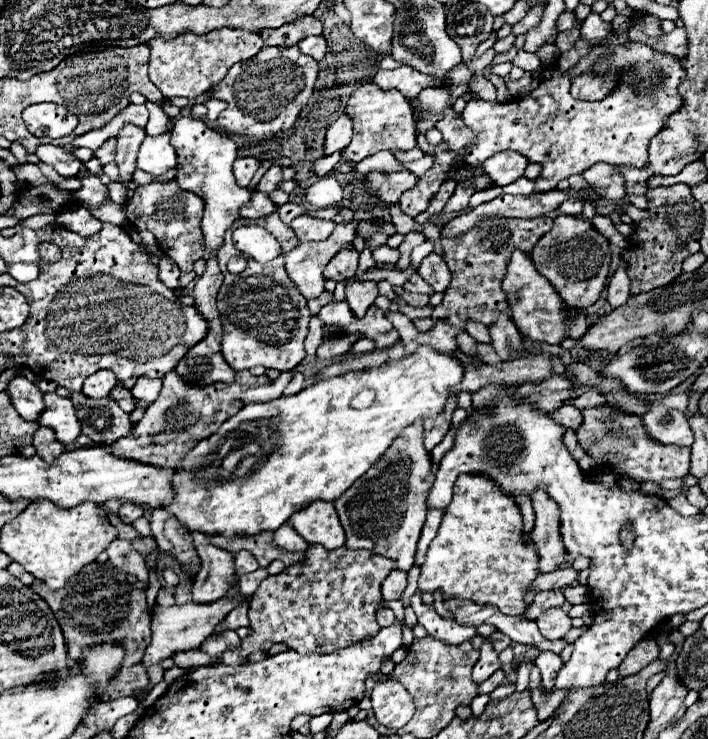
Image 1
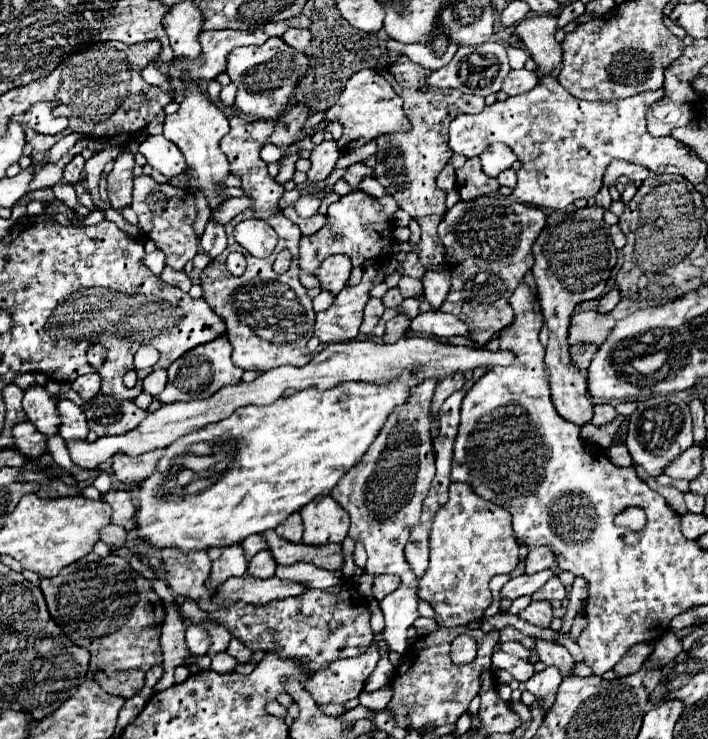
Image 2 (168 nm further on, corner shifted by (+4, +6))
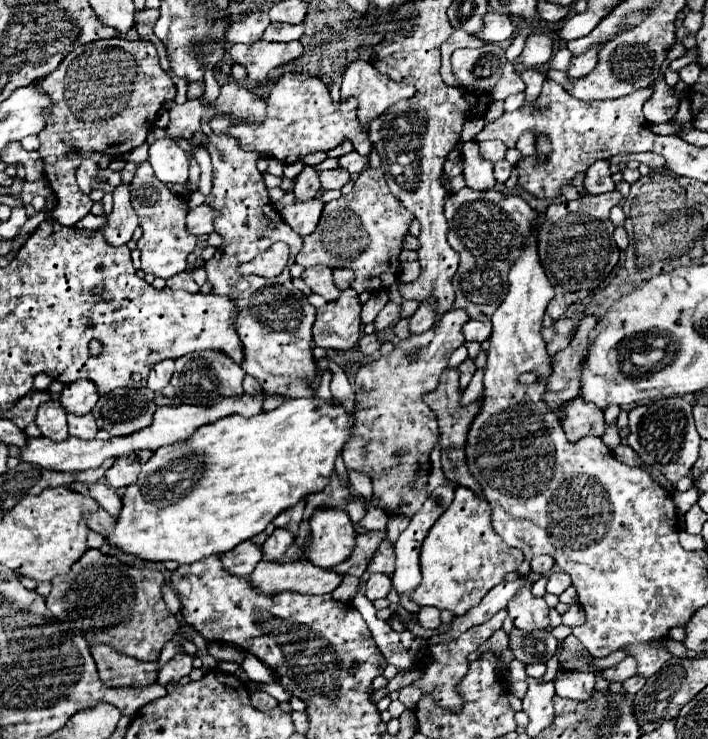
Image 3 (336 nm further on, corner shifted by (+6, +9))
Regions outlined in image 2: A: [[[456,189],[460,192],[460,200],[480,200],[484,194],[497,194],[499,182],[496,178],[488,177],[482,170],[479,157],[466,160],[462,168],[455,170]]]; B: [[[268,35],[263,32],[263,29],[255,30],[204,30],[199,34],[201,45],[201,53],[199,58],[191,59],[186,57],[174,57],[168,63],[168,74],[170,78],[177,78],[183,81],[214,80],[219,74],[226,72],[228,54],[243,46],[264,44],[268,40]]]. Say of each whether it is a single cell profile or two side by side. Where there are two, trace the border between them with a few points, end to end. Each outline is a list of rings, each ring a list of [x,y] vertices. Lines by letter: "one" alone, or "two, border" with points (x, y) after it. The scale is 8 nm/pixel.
A: one
B: one

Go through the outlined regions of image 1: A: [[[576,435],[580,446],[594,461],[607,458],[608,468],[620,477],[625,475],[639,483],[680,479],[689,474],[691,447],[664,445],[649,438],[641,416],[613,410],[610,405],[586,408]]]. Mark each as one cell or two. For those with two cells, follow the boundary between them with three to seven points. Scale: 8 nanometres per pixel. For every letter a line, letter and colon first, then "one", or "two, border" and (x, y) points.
A: one

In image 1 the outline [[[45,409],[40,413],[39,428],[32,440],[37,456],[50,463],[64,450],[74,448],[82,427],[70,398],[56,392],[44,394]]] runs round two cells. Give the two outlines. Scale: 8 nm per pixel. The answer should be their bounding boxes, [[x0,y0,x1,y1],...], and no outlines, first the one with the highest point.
[[39,392,82,448],[31,426,68,463]]

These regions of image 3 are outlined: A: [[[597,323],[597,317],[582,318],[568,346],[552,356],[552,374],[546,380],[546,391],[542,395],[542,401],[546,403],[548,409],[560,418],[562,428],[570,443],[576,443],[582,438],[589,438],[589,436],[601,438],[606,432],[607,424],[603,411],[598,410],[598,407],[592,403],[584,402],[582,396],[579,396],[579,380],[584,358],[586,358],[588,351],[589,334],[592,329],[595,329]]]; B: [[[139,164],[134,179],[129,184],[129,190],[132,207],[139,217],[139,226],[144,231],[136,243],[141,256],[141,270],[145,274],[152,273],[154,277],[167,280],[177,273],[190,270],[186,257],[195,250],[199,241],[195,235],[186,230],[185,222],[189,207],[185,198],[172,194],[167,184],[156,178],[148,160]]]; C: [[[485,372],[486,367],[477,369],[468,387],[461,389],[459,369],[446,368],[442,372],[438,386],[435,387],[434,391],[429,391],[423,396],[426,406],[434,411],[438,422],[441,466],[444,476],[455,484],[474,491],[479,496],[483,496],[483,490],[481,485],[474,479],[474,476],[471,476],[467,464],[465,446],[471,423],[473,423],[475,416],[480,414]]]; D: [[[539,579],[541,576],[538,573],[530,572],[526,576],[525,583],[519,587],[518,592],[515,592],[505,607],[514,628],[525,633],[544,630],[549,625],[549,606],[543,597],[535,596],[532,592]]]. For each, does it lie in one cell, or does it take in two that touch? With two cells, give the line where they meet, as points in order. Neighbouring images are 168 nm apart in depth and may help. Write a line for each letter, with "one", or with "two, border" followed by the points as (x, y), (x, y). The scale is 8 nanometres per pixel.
A: two, border (579, 396), (569, 400), (563, 406), (563, 416), (560, 419)
B: one
C: two, border (463, 389), (460, 397), (463, 403), (480, 398)
D: one

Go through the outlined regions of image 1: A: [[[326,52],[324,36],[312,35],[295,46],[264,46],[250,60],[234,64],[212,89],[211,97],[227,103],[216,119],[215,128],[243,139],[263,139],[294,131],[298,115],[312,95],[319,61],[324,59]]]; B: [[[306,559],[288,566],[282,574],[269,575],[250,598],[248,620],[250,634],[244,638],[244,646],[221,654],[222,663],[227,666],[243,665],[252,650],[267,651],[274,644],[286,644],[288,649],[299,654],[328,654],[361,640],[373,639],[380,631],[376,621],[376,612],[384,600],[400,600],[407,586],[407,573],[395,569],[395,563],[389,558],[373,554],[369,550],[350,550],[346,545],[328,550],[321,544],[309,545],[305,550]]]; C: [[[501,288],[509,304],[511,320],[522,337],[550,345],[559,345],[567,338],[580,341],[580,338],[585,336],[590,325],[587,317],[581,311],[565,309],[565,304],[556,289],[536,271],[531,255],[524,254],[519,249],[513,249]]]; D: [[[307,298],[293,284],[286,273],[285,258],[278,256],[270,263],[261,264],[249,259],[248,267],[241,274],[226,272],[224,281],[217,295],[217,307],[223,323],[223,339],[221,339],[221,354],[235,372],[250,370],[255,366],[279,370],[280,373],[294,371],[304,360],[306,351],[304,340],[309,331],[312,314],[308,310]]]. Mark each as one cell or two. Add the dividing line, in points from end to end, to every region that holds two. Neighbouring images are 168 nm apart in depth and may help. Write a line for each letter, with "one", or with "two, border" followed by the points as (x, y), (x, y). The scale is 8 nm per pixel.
A: two, border (298, 45), (297, 47), (305, 55), (311, 56), (318, 62)
B: two, border (394, 568), (380, 584), (380, 595), (383, 600)
C: one
D: one

